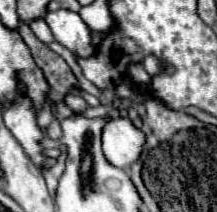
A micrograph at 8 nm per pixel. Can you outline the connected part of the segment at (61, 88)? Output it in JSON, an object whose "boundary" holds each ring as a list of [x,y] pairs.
{"boundary":[[[20,22],[18,26],[18,34],[22,36],[24,44],[30,48],[32,52],[32,58],[34,62],[38,64],[38,68],[44,72],[44,78],[50,86],[48,94],[46,94],[46,100],[42,104],[42,110],[38,112],[38,126],[42,130],[46,130],[46,126],[50,124],[52,120],[52,106],[56,102],[62,102],[64,94],[70,92],[70,88],[76,86],[76,78],[74,74],[70,72],[68,64],[58,56],[54,54],[44,42],[40,42],[34,32],[30,30],[30,26],[26,22]]]}

